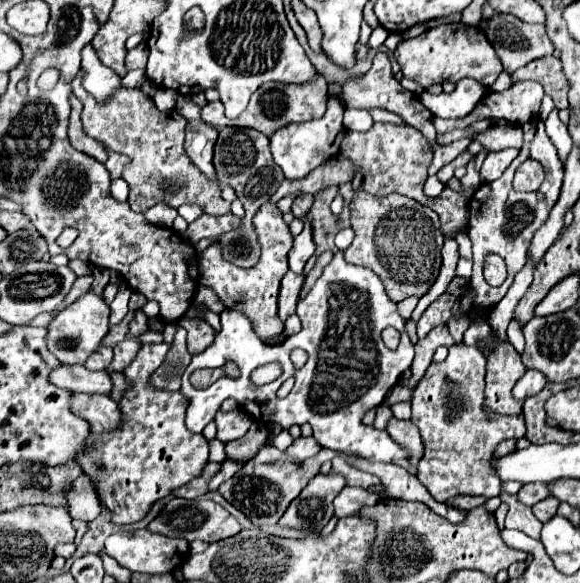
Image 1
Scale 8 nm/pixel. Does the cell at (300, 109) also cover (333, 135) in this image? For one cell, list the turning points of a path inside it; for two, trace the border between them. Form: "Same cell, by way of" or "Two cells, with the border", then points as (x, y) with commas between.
Two cells, with the border (270, 138), (275, 134), (275, 131), (291, 123), (303, 123), (323, 117), (328, 109), (328, 98), (330, 96)

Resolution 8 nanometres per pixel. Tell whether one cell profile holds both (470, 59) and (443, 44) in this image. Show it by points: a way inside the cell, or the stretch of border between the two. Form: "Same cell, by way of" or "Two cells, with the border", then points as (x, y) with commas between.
Same cell, by way of (456, 49)

